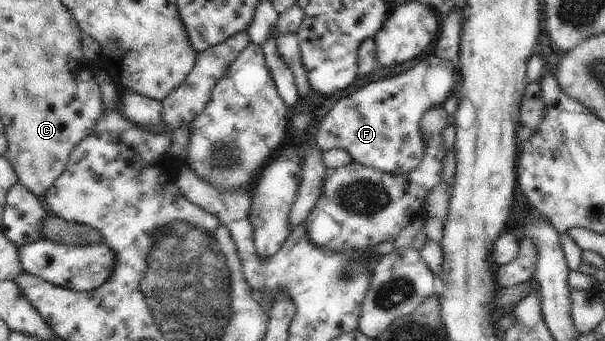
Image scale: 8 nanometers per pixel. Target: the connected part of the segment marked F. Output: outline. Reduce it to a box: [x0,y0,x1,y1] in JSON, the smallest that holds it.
[316,55,457,175]

